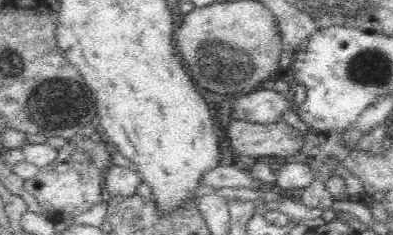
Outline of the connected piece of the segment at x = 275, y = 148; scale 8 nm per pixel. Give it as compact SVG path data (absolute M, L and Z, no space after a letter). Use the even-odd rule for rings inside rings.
M231 120L227 124L227 136L233 152L243 156L289 157L299 152L304 144L296 128L285 120L263 124Z

